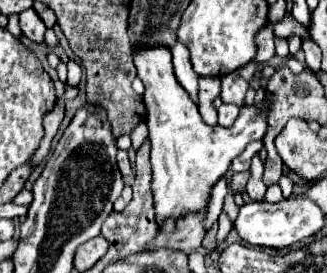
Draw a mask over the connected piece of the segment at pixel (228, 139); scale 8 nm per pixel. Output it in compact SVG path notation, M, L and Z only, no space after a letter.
M133 45L133 61L139 79L145 85L143 101L147 107L147 125L151 141L151 165L153 165L153 197L157 223L165 217L183 217L187 211L199 211L207 205L211 187L223 177L231 161L253 141L261 141L267 133L267 105L263 99L259 105L243 105L241 115L231 127L205 125L197 103L179 85L173 73L171 49L163 45Z

